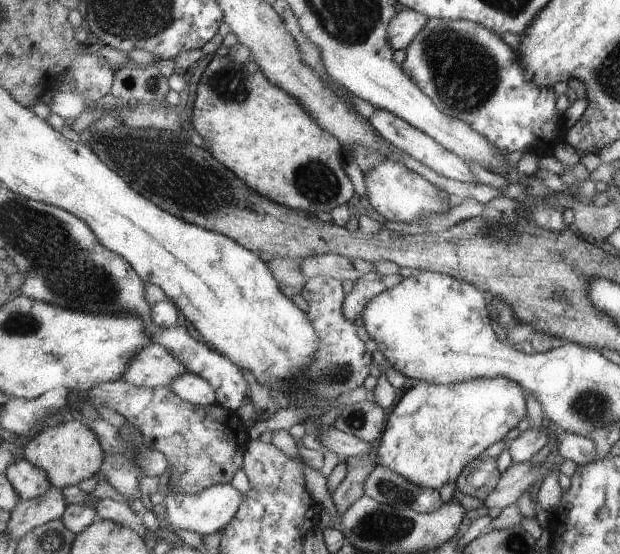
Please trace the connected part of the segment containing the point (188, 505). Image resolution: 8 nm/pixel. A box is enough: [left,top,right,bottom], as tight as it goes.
[164,483,244,536]

